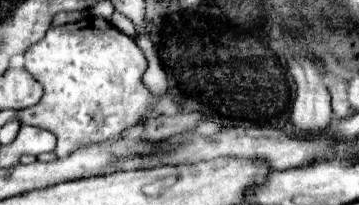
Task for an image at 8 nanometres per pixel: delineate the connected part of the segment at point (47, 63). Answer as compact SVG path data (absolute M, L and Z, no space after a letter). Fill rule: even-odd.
M86 18L80 22L50 26L46 36L24 52L24 68L32 74L34 80L38 80L44 86L44 96L36 106L18 110L18 120L22 124L34 124L38 128L54 132L58 138L56 146L58 158L70 156L74 150L82 148L84 144L114 140L126 128L142 122L146 114L150 116L150 112L156 106L156 100L142 84L142 74L148 68L146 54L130 36L116 30L104 18L96 20Z

